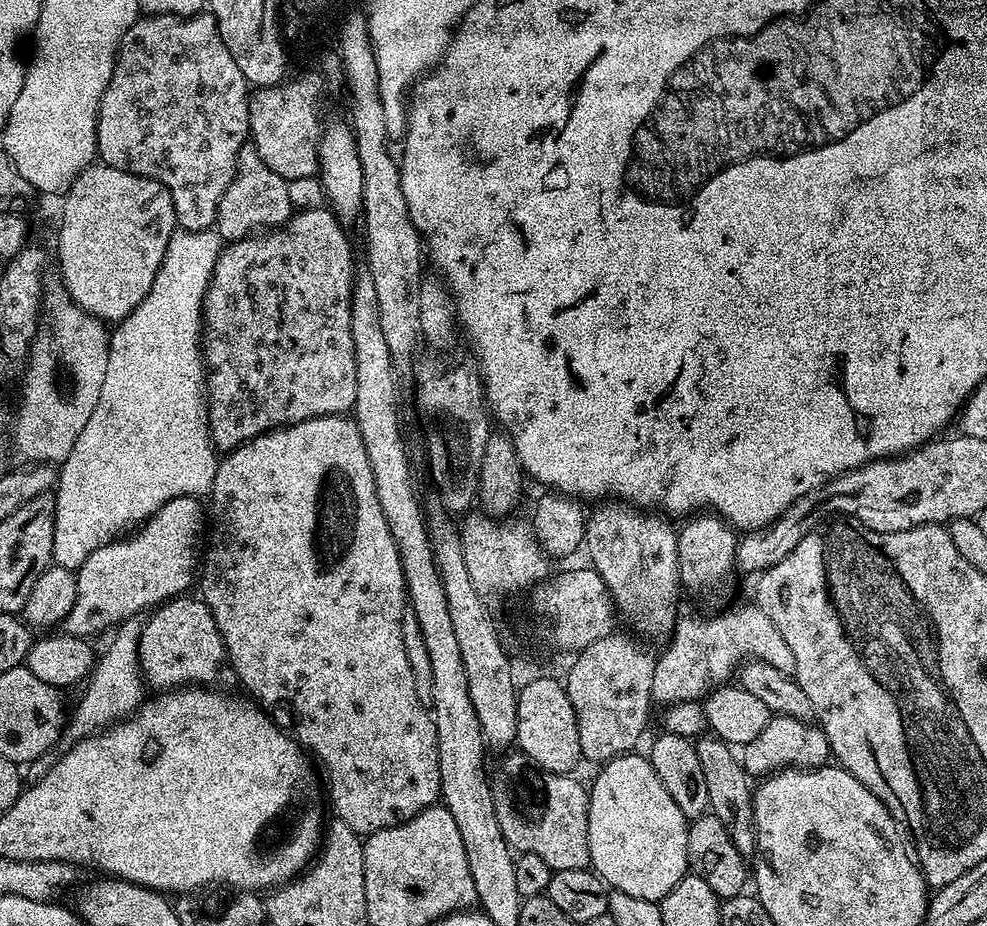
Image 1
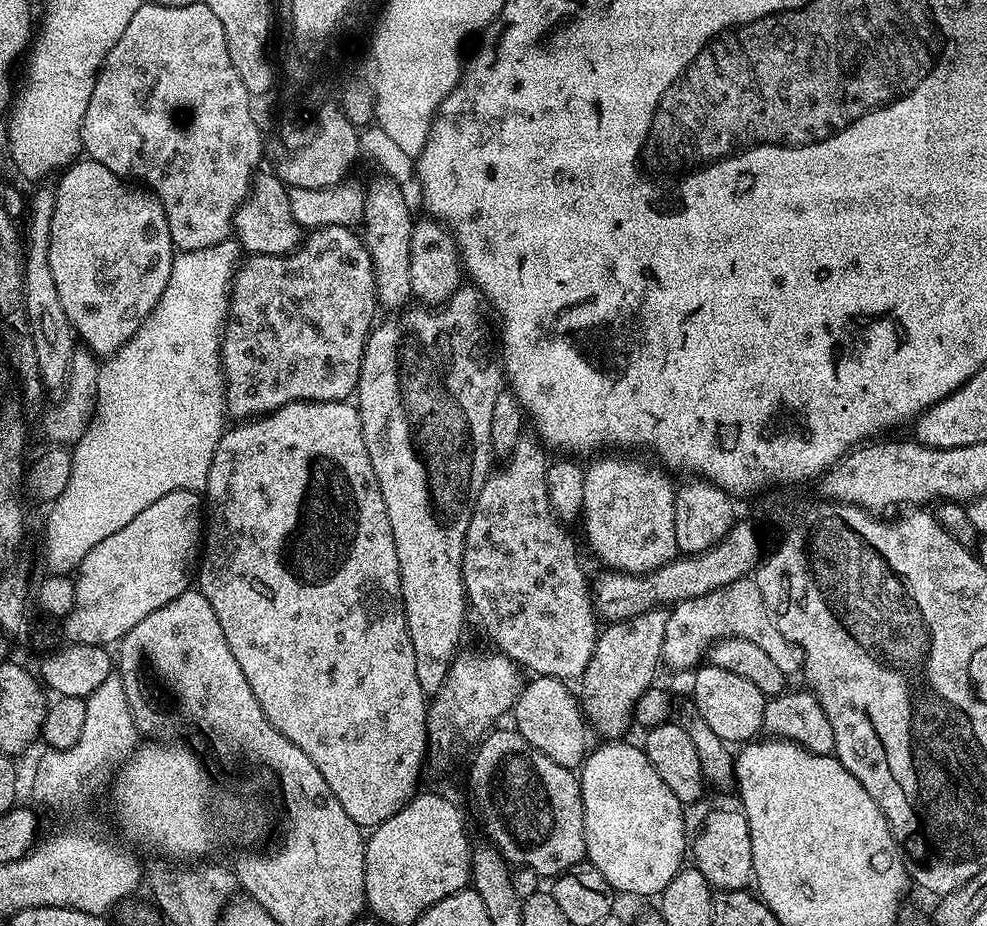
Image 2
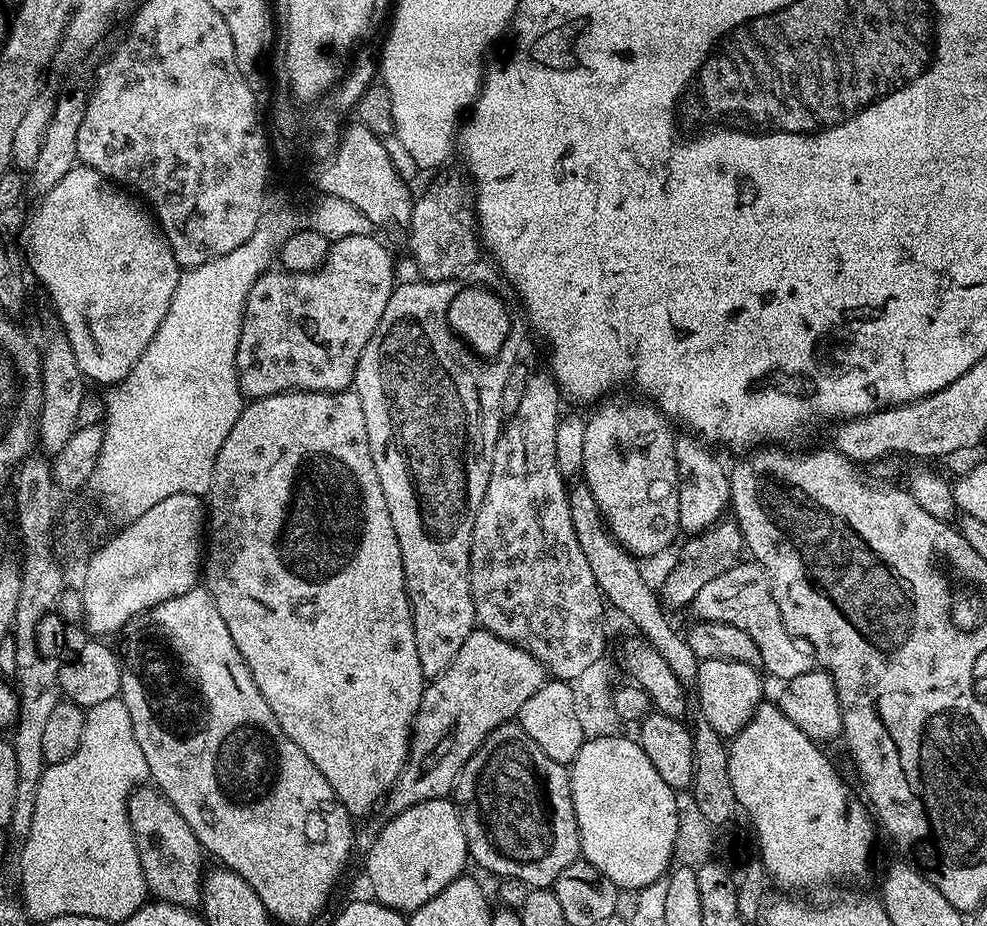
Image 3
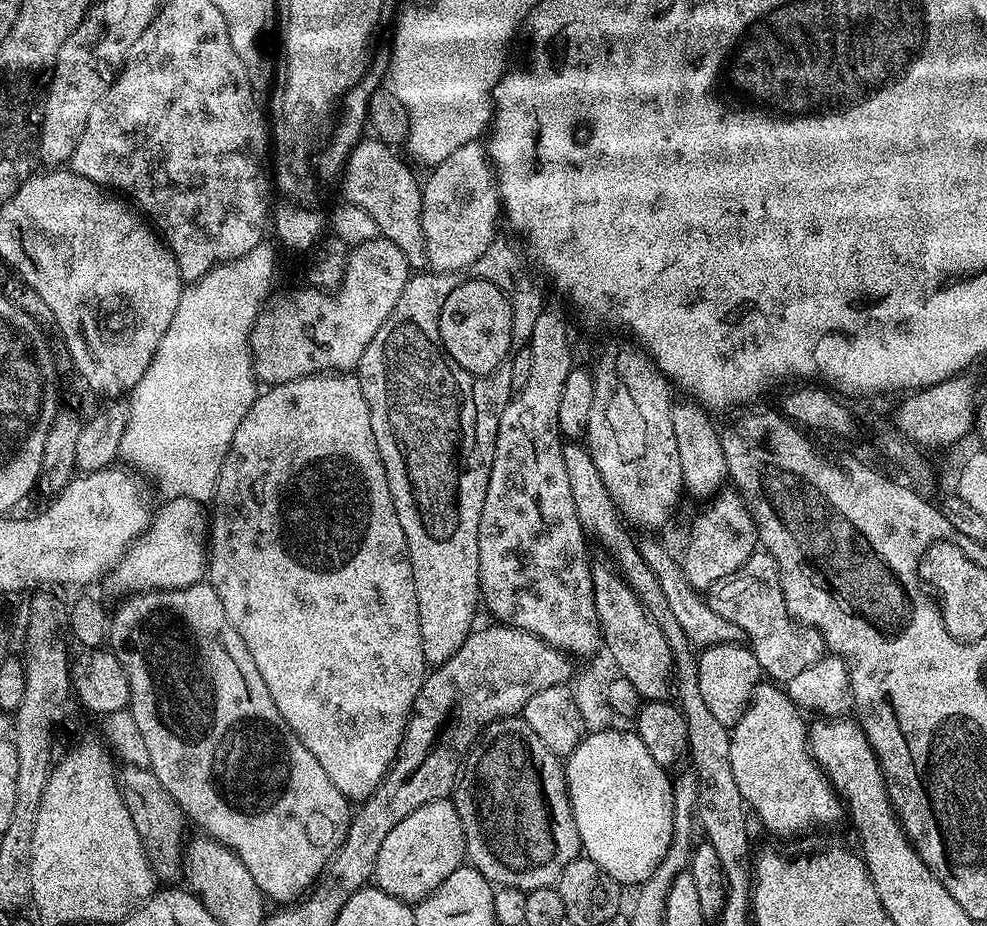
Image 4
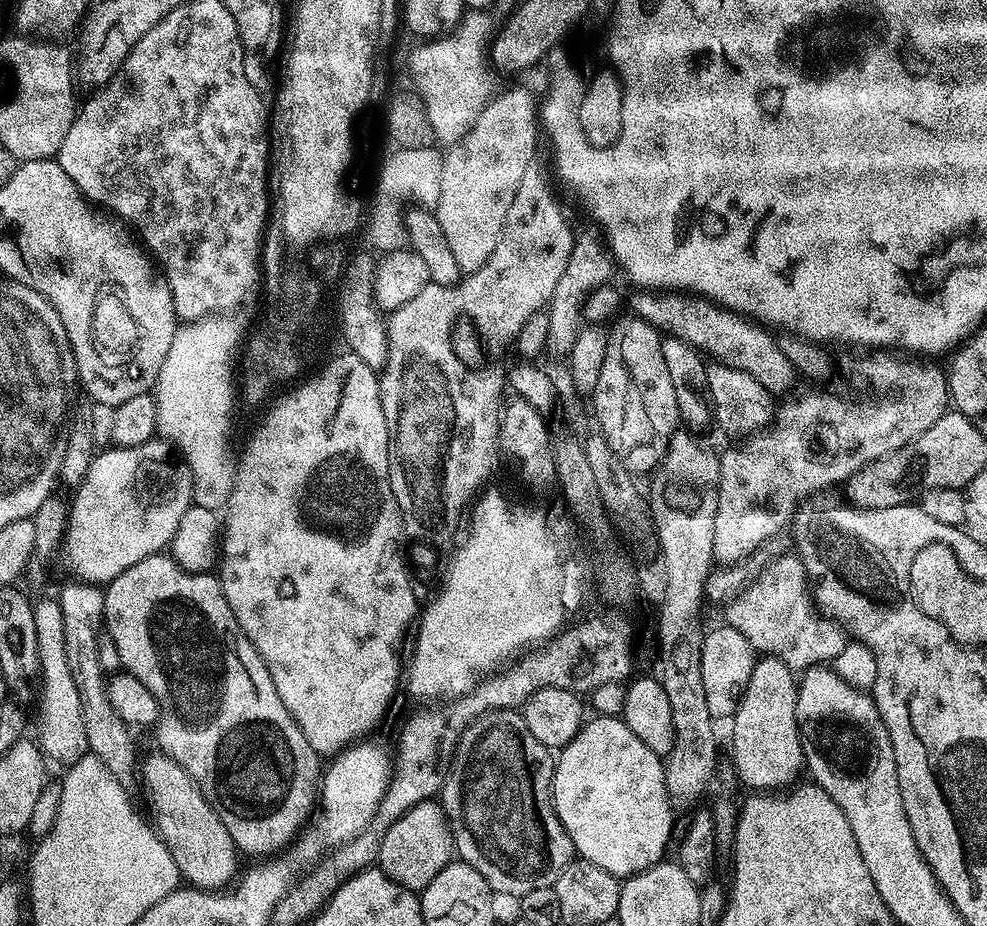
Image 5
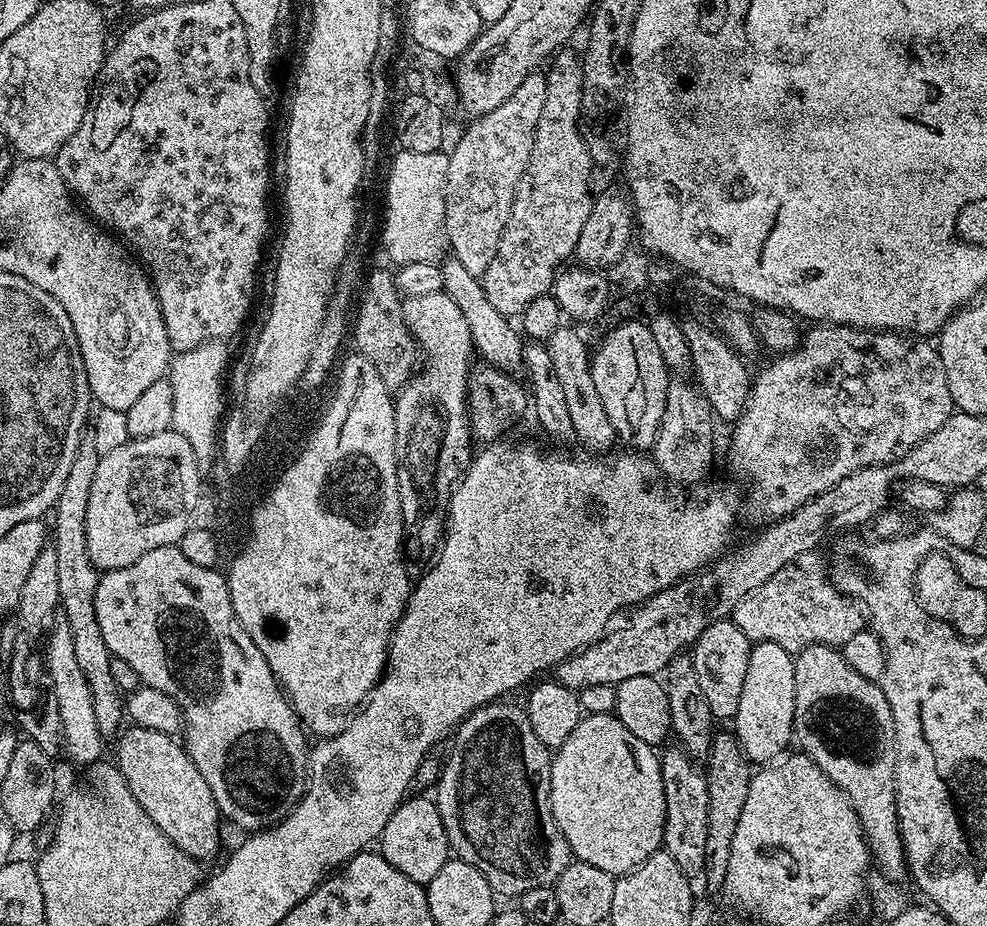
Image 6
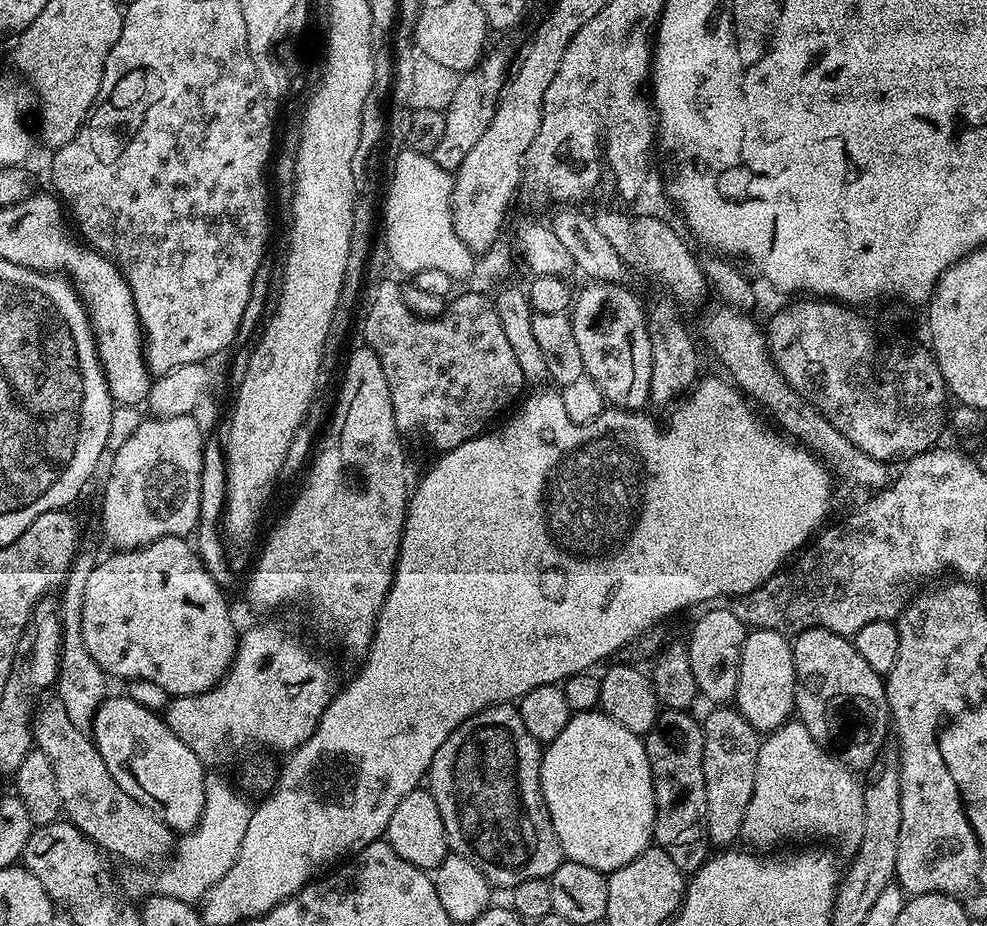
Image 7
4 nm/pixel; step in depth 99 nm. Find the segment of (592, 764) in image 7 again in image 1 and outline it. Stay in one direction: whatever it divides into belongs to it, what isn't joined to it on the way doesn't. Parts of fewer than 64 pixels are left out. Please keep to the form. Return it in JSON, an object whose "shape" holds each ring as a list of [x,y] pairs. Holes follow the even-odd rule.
{"shape":[[[637,754],[614,757],[605,763],[596,781],[590,784],[588,801],[588,845],[590,846],[590,867],[609,889],[625,892],[634,898],[659,902],[666,893],[674,890],[678,882],[689,871],[688,841],[689,821],[678,810],[674,798],[666,792],[666,786],[652,769],[651,759],[644,760]]]}

